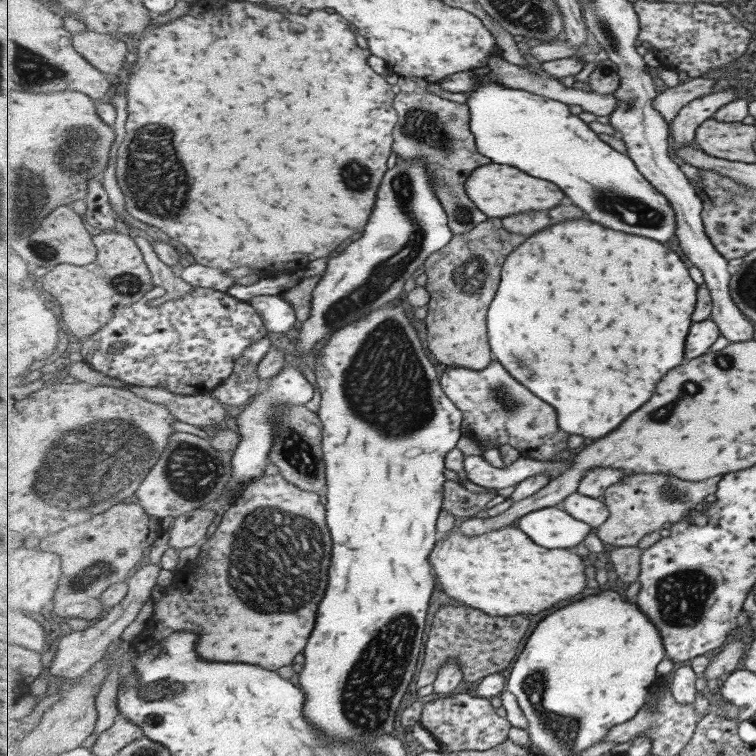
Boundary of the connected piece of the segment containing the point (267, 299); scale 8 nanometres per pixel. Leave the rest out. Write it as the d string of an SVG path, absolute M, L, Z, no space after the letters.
M259 295L249 301L271 332L292 332L298 326L297 310L284 295Z

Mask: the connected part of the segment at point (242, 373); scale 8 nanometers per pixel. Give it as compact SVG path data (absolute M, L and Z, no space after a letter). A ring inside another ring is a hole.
M268 337L257 341L250 346L245 354L236 362L233 374L211 391L226 407L232 411L235 407L246 406L247 402L259 392L258 364L272 349L271 340Z

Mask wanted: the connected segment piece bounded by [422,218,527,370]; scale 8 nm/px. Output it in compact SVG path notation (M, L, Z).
M488 218L478 224L473 230L463 234L455 234L451 243L445 249L433 253L423 266L427 276L426 286L430 290L431 300L428 304L426 322L426 340L434 358L447 367L458 367L485 370L493 362L493 352L487 330L487 312L492 306L493 298L501 284L503 264L513 250L517 250L527 236L519 236L509 232L501 219Z

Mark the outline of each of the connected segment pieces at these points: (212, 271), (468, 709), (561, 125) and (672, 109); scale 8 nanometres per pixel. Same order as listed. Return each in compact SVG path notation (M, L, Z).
M196 263L184 268L181 277L185 282L197 286L197 288L214 288L226 293L235 284L235 278L233 279L231 276L228 276L226 270Z
M457 694L439 698L423 706L419 723L431 735L446 746L447 753L458 750L489 750L509 739L511 722L497 714L490 699L473 698L469 694Z
M490 65L472 69L472 72L480 81L473 92L466 94L466 104L470 110L470 128L476 136L481 154L497 164L508 164L528 172L531 176L555 182L573 200L573 204L583 208L583 212L589 214L589 218L597 224L637 236L649 236L661 243L669 242L676 236L677 213L669 199L645 179L631 156L611 148L599 138L598 132L589 128L587 122L571 114L569 104L525 89L509 88L495 79L484 79L492 72Z
M705 75L679 83L659 93L654 100L654 107L670 124L682 108L695 99L711 94L715 86L717 86L717 79Z

